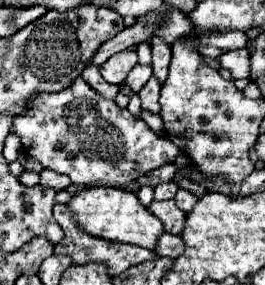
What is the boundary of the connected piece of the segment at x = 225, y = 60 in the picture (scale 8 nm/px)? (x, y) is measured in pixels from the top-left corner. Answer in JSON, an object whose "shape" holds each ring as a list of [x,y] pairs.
{"shape":[[[229,50],[219,58],[221,66],[231,72],[233,78],[249,78],[249,52],[247,50]]]}

